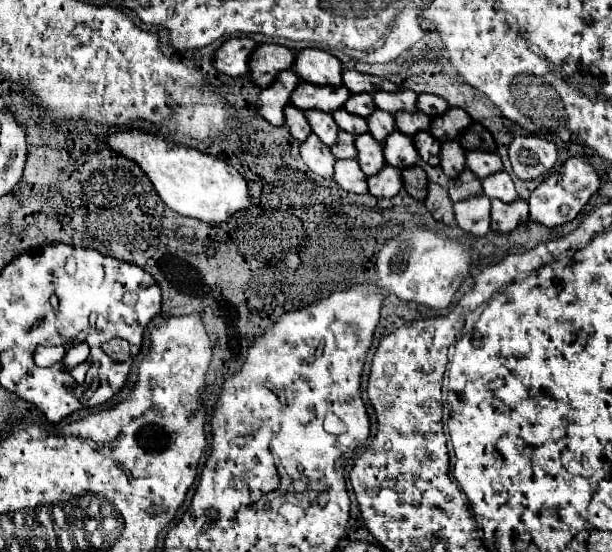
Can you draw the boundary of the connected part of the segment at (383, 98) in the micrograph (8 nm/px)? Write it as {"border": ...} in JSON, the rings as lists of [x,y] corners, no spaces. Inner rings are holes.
{"border":[[[399,90],[399,92],[375,92],[373,94],[373,102],[379,110],[385,110],[389,114],[397,114],[397,112],[415,112],[415,102],[417,102],[417,94],[411,90]]]}

